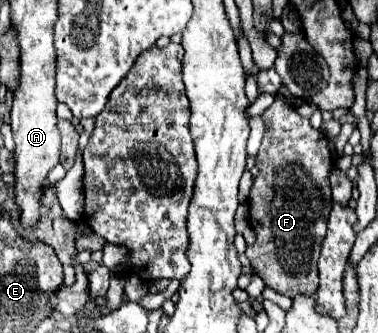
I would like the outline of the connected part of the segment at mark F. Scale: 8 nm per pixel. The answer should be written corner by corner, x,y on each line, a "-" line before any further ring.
276,96
272,106
262,114
264,118
264,138
256,156
258,176
254,178
248,208
250,208
250,226
256,232
256,242
246,248
246,256
252,268
260,274
260,278
278,294
296,296
296,294
316,294
318,290
318,254
320,242
324,240
324,230
328,222
328,210
332,210
332,192
330,192
330,170
334,164
334,156
328,148
328,138
310,126
306,118
302,118
292,104
288,104
282,96

